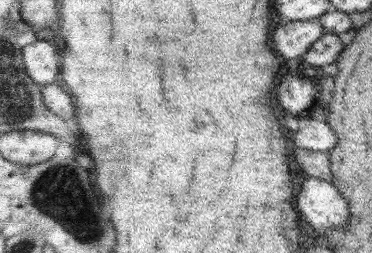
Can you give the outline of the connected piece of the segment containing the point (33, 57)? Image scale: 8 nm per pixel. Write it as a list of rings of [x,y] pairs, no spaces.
[[[34,41],[30,45],[21,47],[22,67],[26,75],[33,83],[46,85],[52,83],[54,77],[58,75],[58,53],[56,49],[46,41]]]

